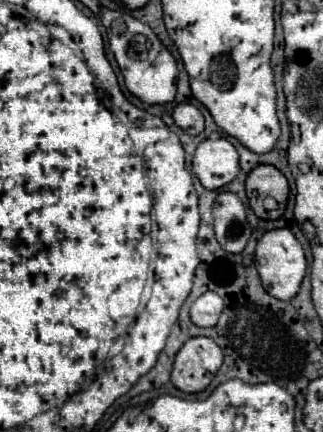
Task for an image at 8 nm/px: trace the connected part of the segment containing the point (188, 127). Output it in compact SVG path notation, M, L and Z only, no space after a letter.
M178 104L174 108L172 116L174 116L176 126L186 130L192 136L196 136L196 134L200 134L204 130L204 116L194 104Z

